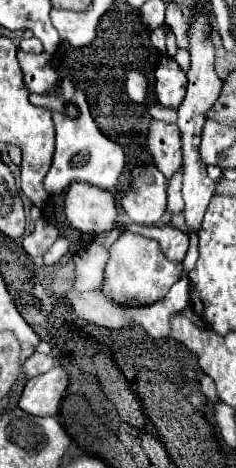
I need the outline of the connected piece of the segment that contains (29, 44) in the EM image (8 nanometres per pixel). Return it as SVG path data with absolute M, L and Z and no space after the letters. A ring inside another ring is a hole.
M37 37L23 39L21 45L19 45L19 49L25 51L25 53L43 53L43 45L41 45L41 41Z

